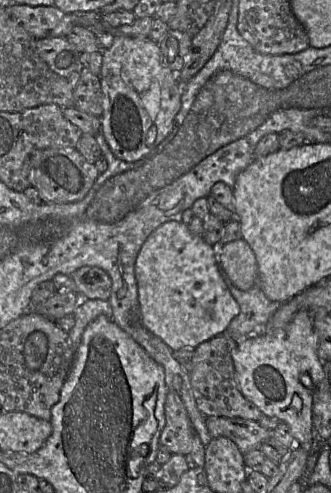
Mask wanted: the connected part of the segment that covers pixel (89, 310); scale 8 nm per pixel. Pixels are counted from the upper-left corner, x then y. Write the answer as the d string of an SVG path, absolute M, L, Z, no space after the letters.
M82 299L76 307L73 317L75 324L68 332L70 341L76 349L81 342L82 334L87 325L97 317L104 315L112 319L113 311L108 300Z

